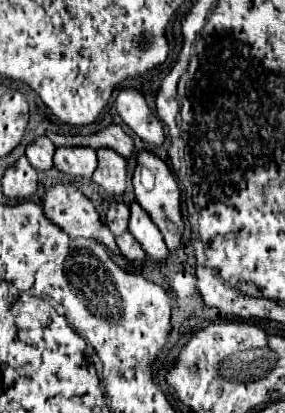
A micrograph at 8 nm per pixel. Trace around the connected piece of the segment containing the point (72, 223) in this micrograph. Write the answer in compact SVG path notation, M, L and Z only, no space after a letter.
M54 184L42 202L46 218L58 224L70 238L90 238L106 244L114 254L122 256L114 234L100 222L94 204L72 184Z

